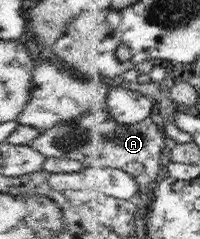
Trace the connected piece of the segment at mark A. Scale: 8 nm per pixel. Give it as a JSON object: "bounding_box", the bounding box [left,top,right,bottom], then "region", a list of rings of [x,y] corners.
{"bounding_box":[28,110,167,189],"region":[[[93,110],[81,114],[74,121],[39,130],[40,135],[28,145],[46,158],[73,158],[85,167],[120,168],[130,172],[144,189],[155,184],[163,171],[163,150],[167,144],[164,128],[151,117],[137,124],[121,124],[106,110]]]}

